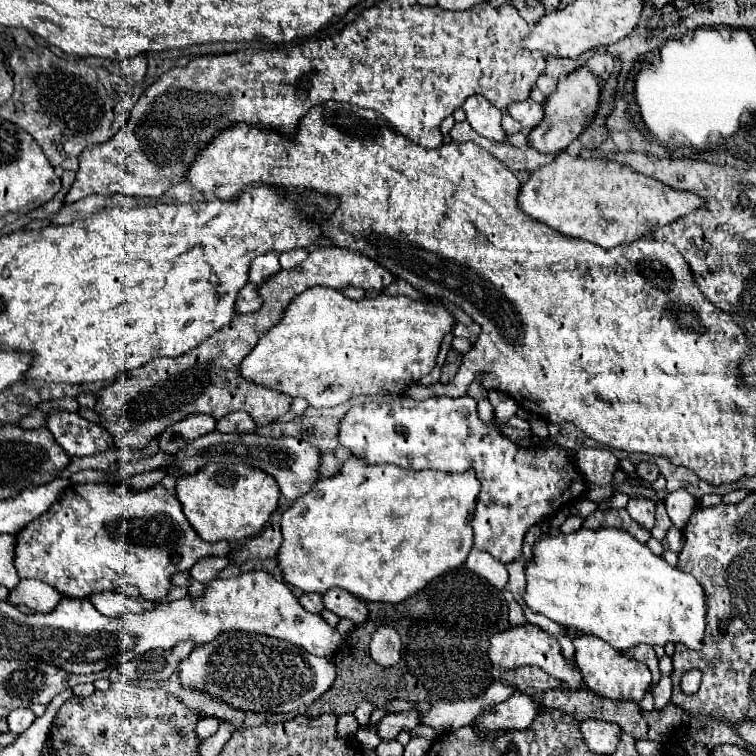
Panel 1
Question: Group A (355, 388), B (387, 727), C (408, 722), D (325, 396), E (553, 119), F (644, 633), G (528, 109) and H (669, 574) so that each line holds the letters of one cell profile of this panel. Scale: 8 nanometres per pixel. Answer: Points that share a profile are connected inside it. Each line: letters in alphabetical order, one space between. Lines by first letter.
A D
B C
E
F H
G

